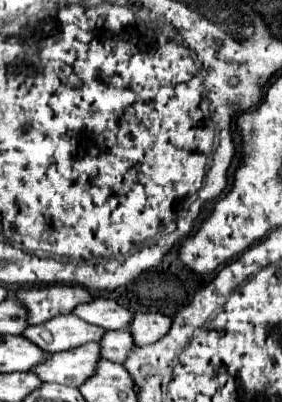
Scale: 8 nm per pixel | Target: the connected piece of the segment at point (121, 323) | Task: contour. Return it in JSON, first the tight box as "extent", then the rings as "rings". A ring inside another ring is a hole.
{"extent":[73,298,133,330],"rings":[[[93,298],[93,302],[79,304],[75,306],[73,314],[103,330],[125,330],[133,320],[133,314],[129,310],[107,298]]]}

